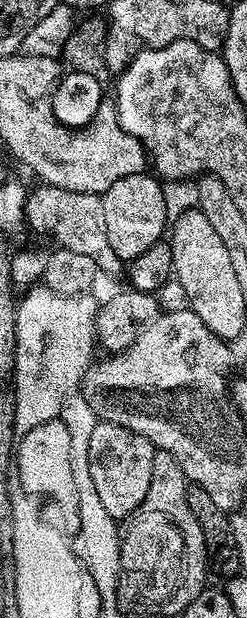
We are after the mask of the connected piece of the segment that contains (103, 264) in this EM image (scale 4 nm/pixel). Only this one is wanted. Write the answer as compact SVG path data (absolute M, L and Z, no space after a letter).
M43 184L26 195L24 221L27 228L51 237L56 247L81 256L89 256L89 260L93 260L102 273L104 270L107 274L122 275L125 270L124 263L120 262L113 248L109 248L109 240L105 240L97 217L99 199L100 195L97 194L69 192L68 189Z

